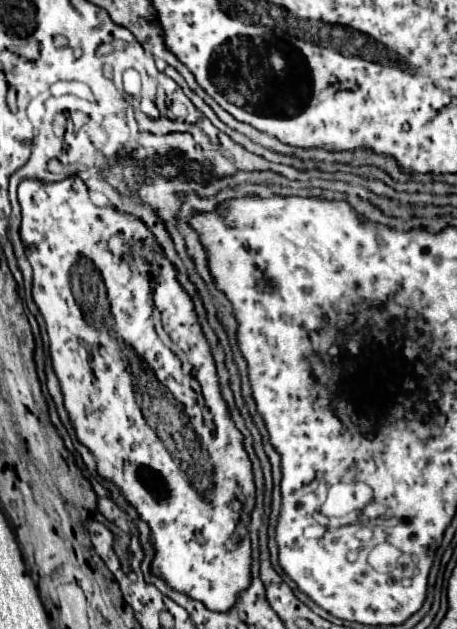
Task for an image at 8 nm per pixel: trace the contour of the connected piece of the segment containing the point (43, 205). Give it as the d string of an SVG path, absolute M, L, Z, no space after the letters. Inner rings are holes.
M66 177L54 183L44 183L38 179L22 179L18 185L18 201L22 207L20 239L24 243L26 257L34 269L32 297L46 321L52 367L60 381L64 407L70 415L78 441L92 451L98 475L104 477L106 481L116 483L122 491L122 497L138 511L140 519L148 523L152 533L152 543L156 549L156 555L150 565L152 575L164 579L168 587L172 587L174 591L180 591L204 603L210 611L230 611L230 607L234 607L234 603L238 601L238 595L244 589L248 589L252 583L250 575L252 545L250 545L248 525L250 525L250 511L254 511L256 487L254 487L252 463L248 461L244 449L242 449L242 461L236 461L236 455L240 455L240 451L234 447L238 447L238 441L242 441L242 433L236 429L228 411L228 403L220 393L216 363L210 345L202 333L202 327L198 323L192 297L178 283L176 267L164 257L162 247L158 247L154 235L142 223L142 219L118 211L112 205L96 207L90 201L88 187L80 177ZM112 237L120 237L122 241L128 243L126 255L112 253L108 245ZM154 309L158 309L164 331L178 348L166 347L158 339L152 321ZM110 335L120 339L120 349L118 345L114 345L114 339ZM210 463L214 465L212 467L214 495L210 495ZM190 465L196 465L194 471L196 479L190 479L188 473L184 475L184 471L190 471Z

